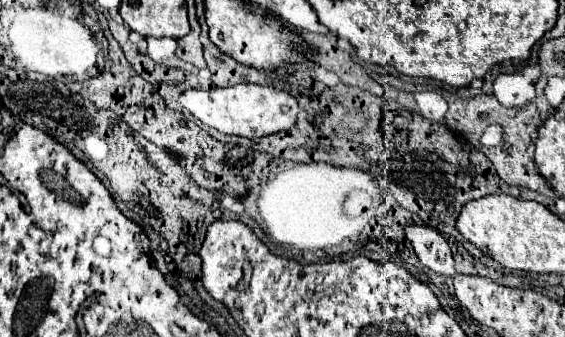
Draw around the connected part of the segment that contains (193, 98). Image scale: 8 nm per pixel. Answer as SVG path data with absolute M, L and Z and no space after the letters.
M238 84L230 88L212 88L212 90L186 90L180 94L180 104L204 124L224 132L246 136L250 140L258 140L268 134L276 134L280 130L288 130L296 122L298 104L296 98L284 90L260 86L260 84Z

